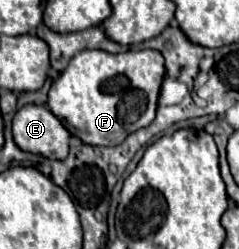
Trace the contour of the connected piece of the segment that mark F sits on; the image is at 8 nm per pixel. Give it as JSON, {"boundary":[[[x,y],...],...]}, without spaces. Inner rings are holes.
{"boundary":[[[85,49],[77,53],[69,67],[53,81],[47,107],[65,127],[89,145],[119,145],[133,131],[147,127],[155,119],[157,97],[165,77],[163,57],[155,49],[107,53]]]}

